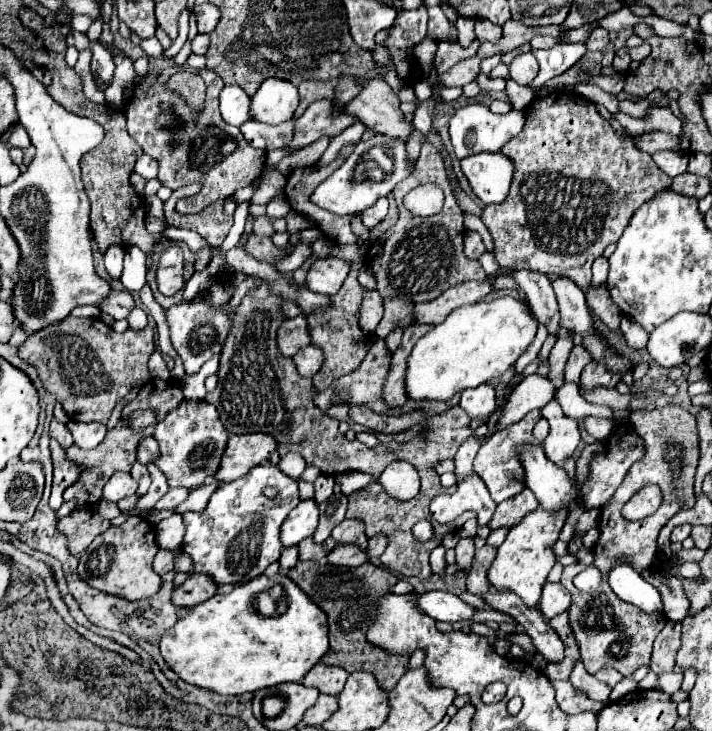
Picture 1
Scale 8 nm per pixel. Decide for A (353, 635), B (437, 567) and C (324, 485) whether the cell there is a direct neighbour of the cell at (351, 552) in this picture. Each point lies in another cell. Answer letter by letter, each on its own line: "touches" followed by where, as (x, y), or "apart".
A: touches (343, 565)
B: apart
C: apart

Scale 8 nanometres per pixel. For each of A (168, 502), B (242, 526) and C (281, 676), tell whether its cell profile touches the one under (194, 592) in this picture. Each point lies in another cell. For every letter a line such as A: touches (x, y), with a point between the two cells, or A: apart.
A: apart
B: touches (208, 576)
C: touches (204, 601)

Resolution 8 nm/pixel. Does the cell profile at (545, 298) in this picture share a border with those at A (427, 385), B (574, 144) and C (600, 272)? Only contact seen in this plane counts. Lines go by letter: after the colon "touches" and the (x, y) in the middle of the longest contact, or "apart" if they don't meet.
A: touches (532, 311)
B: touches (527, 270)
C: apart

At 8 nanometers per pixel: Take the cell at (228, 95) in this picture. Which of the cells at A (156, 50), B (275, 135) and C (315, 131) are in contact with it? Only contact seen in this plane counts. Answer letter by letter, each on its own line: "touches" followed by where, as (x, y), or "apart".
A: apart
B: touches (246, 122)
C: apart

